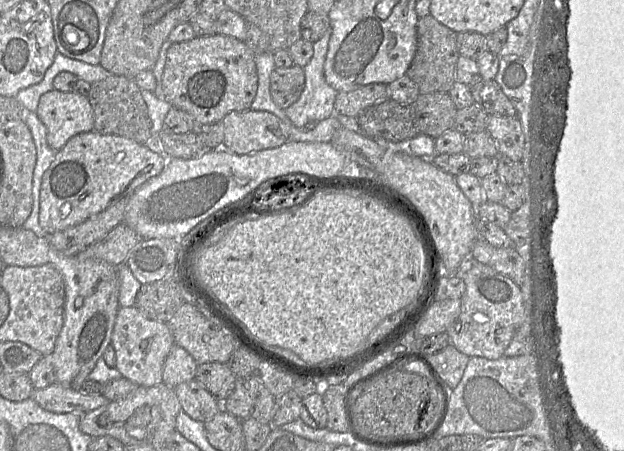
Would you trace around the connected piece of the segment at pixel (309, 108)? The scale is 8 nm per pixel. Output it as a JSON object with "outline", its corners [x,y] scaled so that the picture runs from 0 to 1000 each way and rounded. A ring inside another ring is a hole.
{"outline":[[[530,60],[502,93],[502,122],[486,149],[487,197],[470,231],[457,242],[470,277],[489,282],[537,253],[535,228],[542,202],[526,186],[519,169],[519,140],[530,84]]]}

